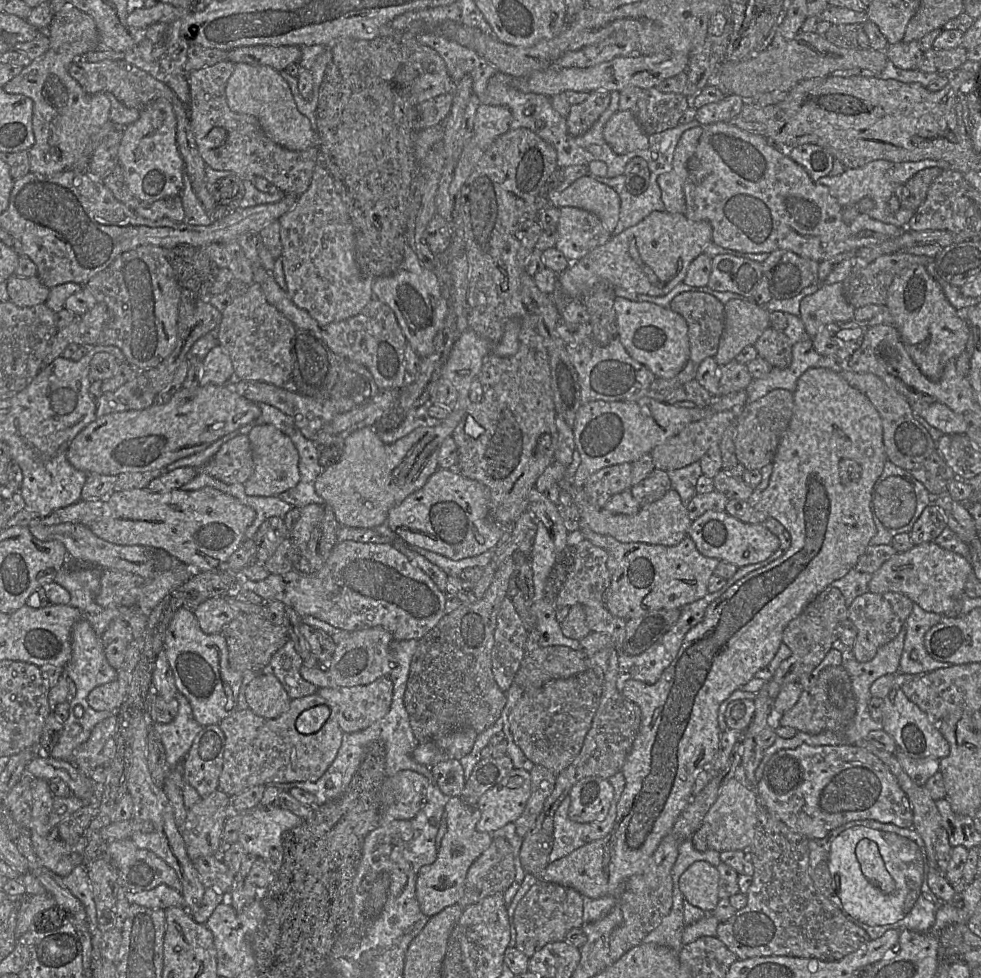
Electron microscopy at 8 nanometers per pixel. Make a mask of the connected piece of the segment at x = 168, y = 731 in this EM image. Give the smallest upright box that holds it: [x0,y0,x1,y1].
[152,693,203,767]

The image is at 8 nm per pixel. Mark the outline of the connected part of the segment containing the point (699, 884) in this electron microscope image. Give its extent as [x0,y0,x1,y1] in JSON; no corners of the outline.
[680,861,719,913]

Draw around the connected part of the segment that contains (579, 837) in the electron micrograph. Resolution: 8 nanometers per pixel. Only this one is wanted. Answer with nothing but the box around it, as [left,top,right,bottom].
[549,771,626,863]

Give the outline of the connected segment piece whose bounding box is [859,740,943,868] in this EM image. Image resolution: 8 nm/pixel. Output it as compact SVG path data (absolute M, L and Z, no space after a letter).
M866 740L859 747L865 748L877 756L891 771L905 792L913 811L913 828L924 841L929 868L937 868L936 843L938 830L942 827L942 819L935 801L928 791L917 785L898 763L895 754L876 748Z

